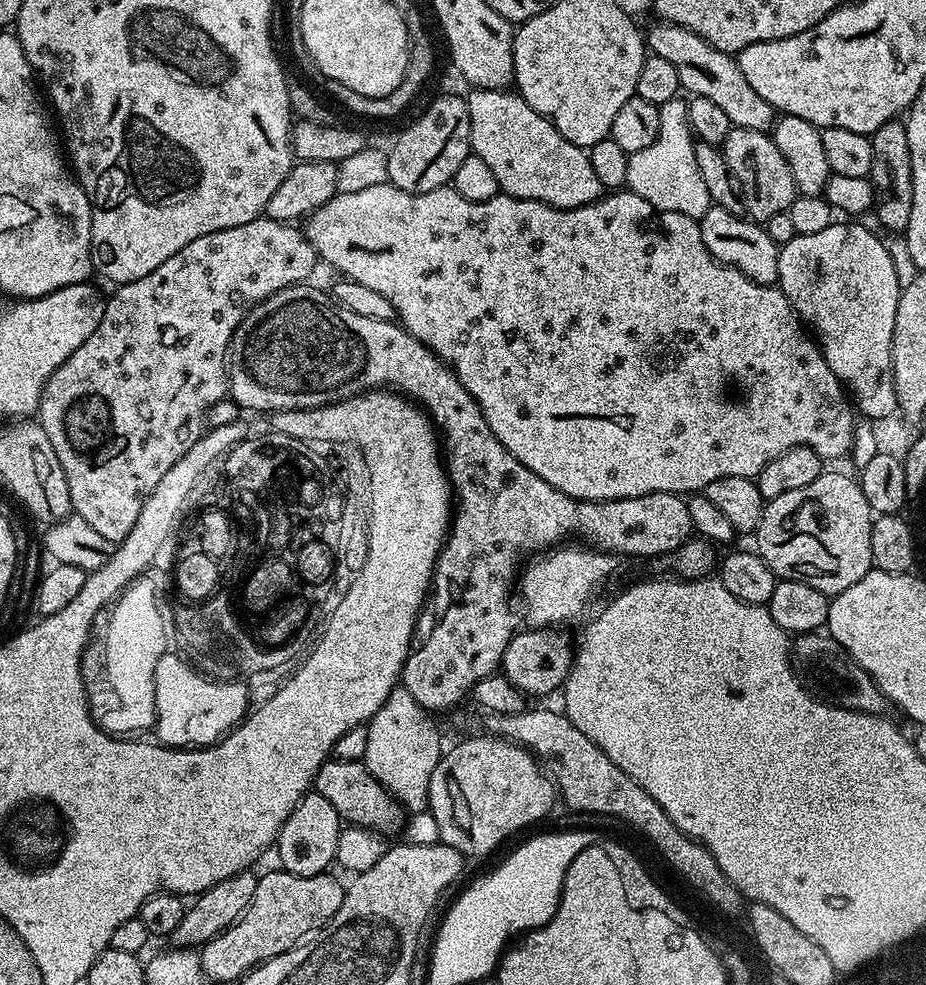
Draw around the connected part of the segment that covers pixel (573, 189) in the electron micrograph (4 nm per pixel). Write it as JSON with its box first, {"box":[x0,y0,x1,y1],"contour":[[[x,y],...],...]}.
{"box":[466,88,602,208],"contour":[[[472,88],[469,93],[466,99],[470,110],[472,152],[482,158],[490,170],[494,170],[494,178],[498,178],[498,186],[503,195],[517,196],[523,200],[540,200],[555,208],[577,208],[600,199],[602,189],[598,177],[594,175],[594,166],[590,166],[587,151],[562,138],[556,127],[542,118],[542,114],[538,114],[538,110],[530,107],[520,95],[512,90],[498,88]]]}

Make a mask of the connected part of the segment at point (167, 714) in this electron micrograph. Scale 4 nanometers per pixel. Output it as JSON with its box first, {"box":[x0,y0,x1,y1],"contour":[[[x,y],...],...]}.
{"box":[155,652,249,748],"contour":[[[165,652],[155,664],[157,739],[167,747],[179,748],[201,748],[217,743],[235,729],[249,711],[248,690],[242,683],[211,680],[198,673],[181,655]]]}

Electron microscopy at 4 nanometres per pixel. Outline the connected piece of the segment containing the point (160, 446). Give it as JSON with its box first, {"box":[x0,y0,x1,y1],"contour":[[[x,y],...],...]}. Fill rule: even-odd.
{"box":[38,218,318,542],"contour":[[[257,218],[230,230],[214,230],[214,234],[202,234],[202,238],[194,238],[194,242],[190,242],[190,246],[182,246],[182,250],[178,250],[174,258],[166,258],[166,262],[162,262],[158,270],[150,270],[146,278],[119,285],[115,289],[116,293],[107,297],[102,322],[94,330],[94,334],[90,334],[90,338],[86,338],[86,342],[82,342],[82,346],[78,346],[78,350],[74,350],[74,354],[70,354],[70,358],[66,358],[66,362],[62,362],[62,366],[54,370],[54,374],[50,374],[40,391],[38,401],[38,422],[42,430],[46,430],[46,438],[50,438],[54,454],[58,454],[62,470],[66,470],[66,482],[70,486],[72,512],[75,515],[90,522],[90,526],[94,526],[94,530],[98,530],[102,538],[113,542],[124,540],[126,534],[134,530],[138,514],[142,514],[142,506],[146,498],[152,495],[154,486],[158,486],[158,482],[166,478],[166,470],[170,470],[170,466],[174,466],[174,462],[178,462],[178,458],[182,458],[182,454],[186,454],[186,450],[190,450],[190,446],[194,446],[194,442],[198,442],[200,436],[205,435],[206,425],[209,423],[208,411],[220,399],[228,396],[228,346],[232,343],[232,333],[240,325],[244,315],[254,305],[270,298],[270,294],[291,284],[305,283],[311,277],[308,275],[315,270],[316,264],[318,265],[316,247],[299,227],[283,220]]]}

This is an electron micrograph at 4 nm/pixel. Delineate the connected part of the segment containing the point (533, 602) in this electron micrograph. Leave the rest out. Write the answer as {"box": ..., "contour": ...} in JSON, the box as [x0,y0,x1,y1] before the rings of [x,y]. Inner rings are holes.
{"box":[518,546,612,628],"contour":[[[560,546],[547,554],[537,555],[519,577],[518,596],[524,599],[524,616],[533,628],[568,626],[564,624],[578,619],[596,587],[612,572],[611,555],[592,546],[568,547]]]}

